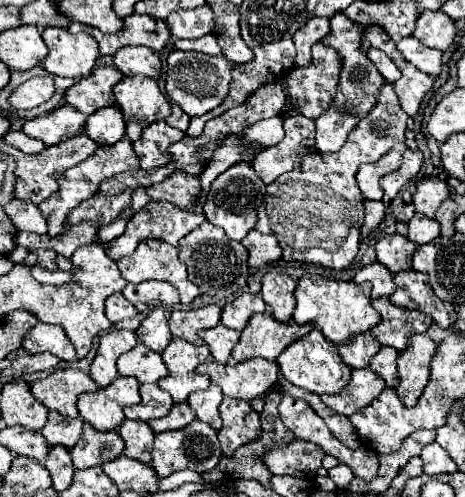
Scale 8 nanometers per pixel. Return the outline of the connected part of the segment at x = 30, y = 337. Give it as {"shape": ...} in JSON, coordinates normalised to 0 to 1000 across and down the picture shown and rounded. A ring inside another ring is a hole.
{"shape":[[[82,648],[73,660],[60,664],[60,672],[52,676],[47,700],[60,712],[108,708],[108,712],[116,712],[116,716],[125,716],[129,724],[142,724],[142,728],[168,724],[163,712],[159,712],[159,696],[146,684],[146,676],[133,668],[133,660],[112,656],[112,652],[95,652],[95,648]]]}

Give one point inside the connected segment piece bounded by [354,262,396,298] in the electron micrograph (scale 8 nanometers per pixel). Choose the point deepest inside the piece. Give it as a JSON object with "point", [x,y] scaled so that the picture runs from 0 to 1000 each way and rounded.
{"point":[811,551]}

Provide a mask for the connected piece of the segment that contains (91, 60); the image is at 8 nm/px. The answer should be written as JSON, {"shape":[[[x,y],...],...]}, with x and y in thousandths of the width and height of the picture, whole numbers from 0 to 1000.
{"shape":[[[99,56],[90,76],[108,101],[90,133],[112,153],[185,157],[206,133],[215,105],[198,72],[151,68],[142,56]]]}

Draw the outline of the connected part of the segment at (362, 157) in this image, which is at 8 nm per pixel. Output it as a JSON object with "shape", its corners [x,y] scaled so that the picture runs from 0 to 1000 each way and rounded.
{"shape":[[[830,165],[813,185],[813,201],[809,201],[800,225],[748,270],[744,290],[727,306],[662,310],[662,314],[654,314],[645,338],[598,354],[572,378],[572,398],[568,398],[568,410],[559,410],[551,463],[563,467],[563,471],[589,471],[598,479],[615,527],[684,531],[684,535],[701,535],[701,539],[714,539],[714,543],[748,539],[753,527],[770,511],[774,451],[783,443],[783,419],[778,419],[783,398],[778,398],[778,386],[766,370],[766,342],[774,338],[774,330],[817,322],[839,298],[847,298],[860,286],[873,286],[873,274],[869,274],[873,241],[877,241],[877,229],[860,217],[856,193],[847,185],[847,169]]]}

